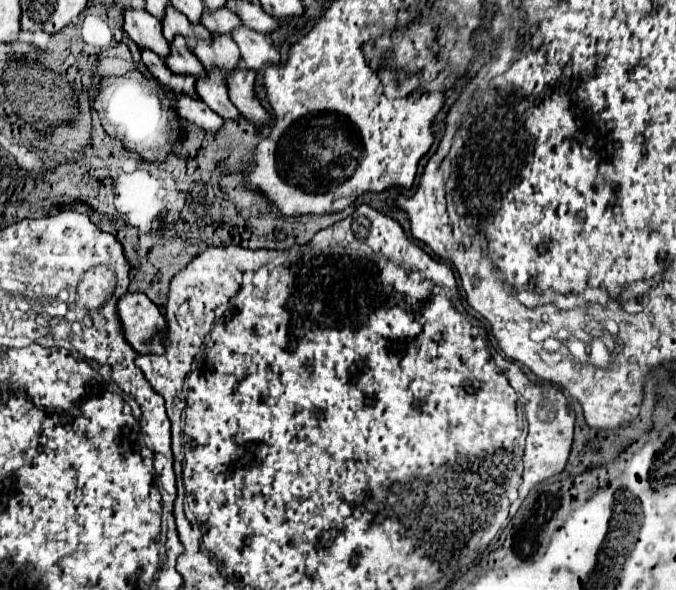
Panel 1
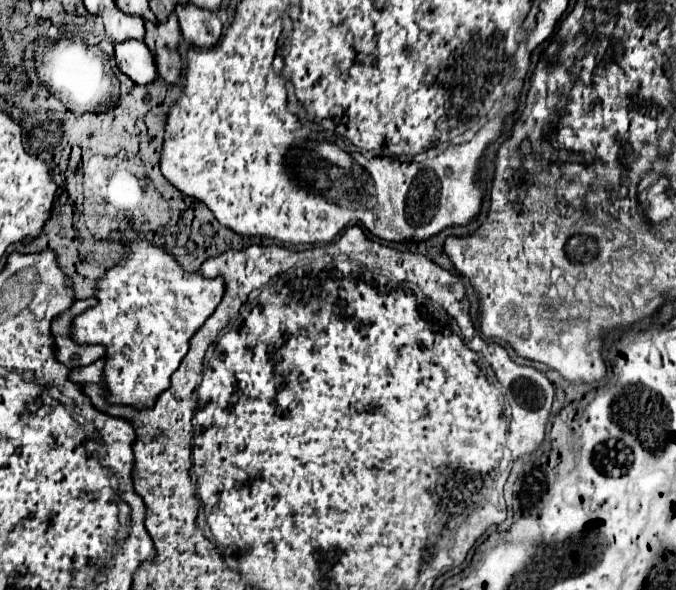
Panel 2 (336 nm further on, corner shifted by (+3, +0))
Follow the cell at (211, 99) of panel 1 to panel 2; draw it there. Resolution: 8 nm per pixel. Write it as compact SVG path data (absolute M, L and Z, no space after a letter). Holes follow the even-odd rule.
M170 14L166 24L146 22L144 42L148 44L148 48L152 50L152 54L156 58L160 78L166 80L168 84L176 84L182 76L180 40L182 40L182 32L180 32L176 14Z

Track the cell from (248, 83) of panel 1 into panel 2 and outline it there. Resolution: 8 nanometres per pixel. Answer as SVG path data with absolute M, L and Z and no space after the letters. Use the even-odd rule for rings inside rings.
M192 4L178 6L176 14L180 20L182 36L192 46L210 48L210 46L216 46L218 40L222 38L222 22L218 20L216 14L208 10L200 10Z

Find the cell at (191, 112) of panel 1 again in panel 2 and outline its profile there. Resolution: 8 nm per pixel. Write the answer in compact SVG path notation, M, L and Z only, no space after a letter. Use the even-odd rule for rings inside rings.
M128 40L114 44L116 50L116 64L118 68L130 76L136 84L148 86L158 80L158 68L152 52L140 40Z

